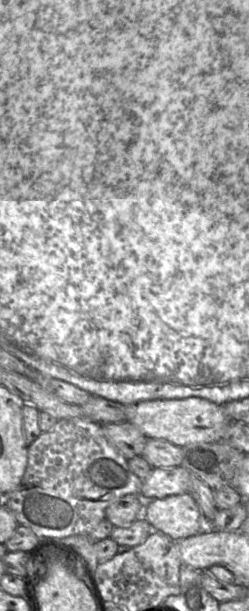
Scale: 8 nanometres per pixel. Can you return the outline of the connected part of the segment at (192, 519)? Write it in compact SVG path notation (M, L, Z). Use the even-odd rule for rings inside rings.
M189 493L146 501L146 520L153 530L174 541L205 529L200 509Z

